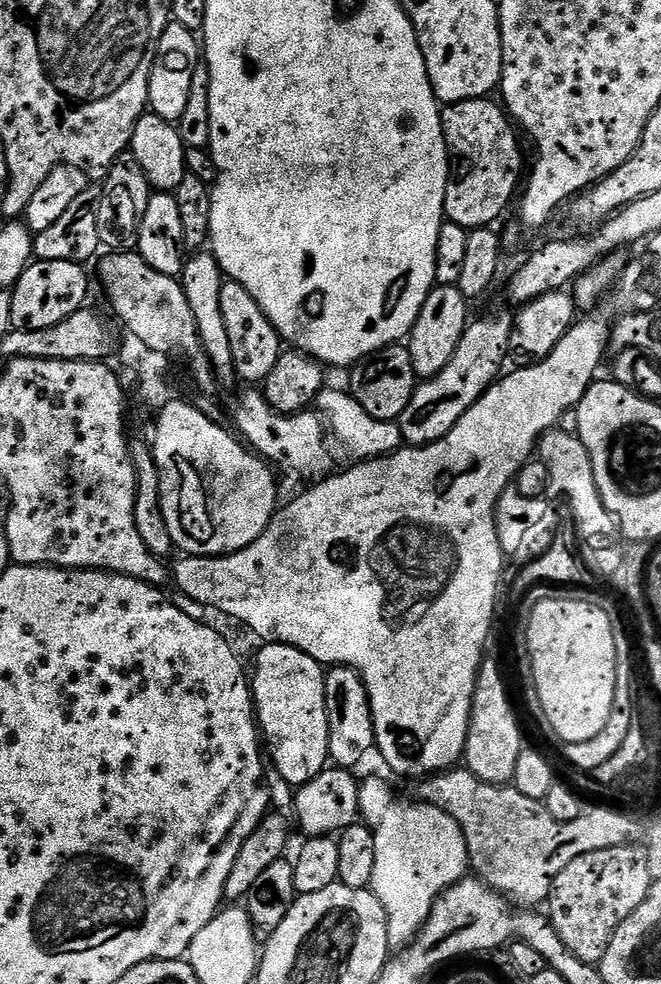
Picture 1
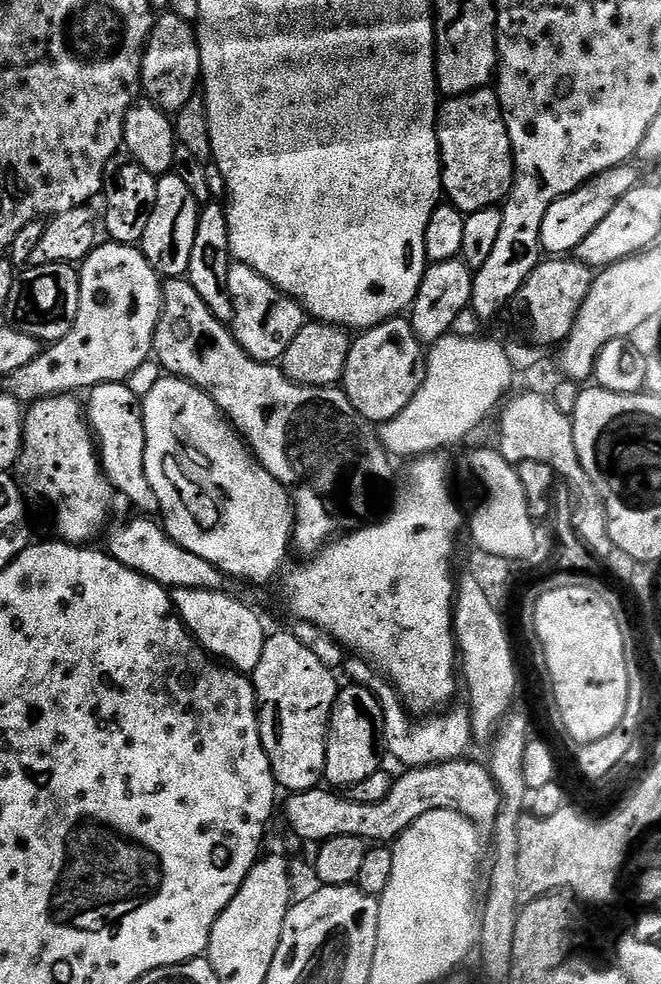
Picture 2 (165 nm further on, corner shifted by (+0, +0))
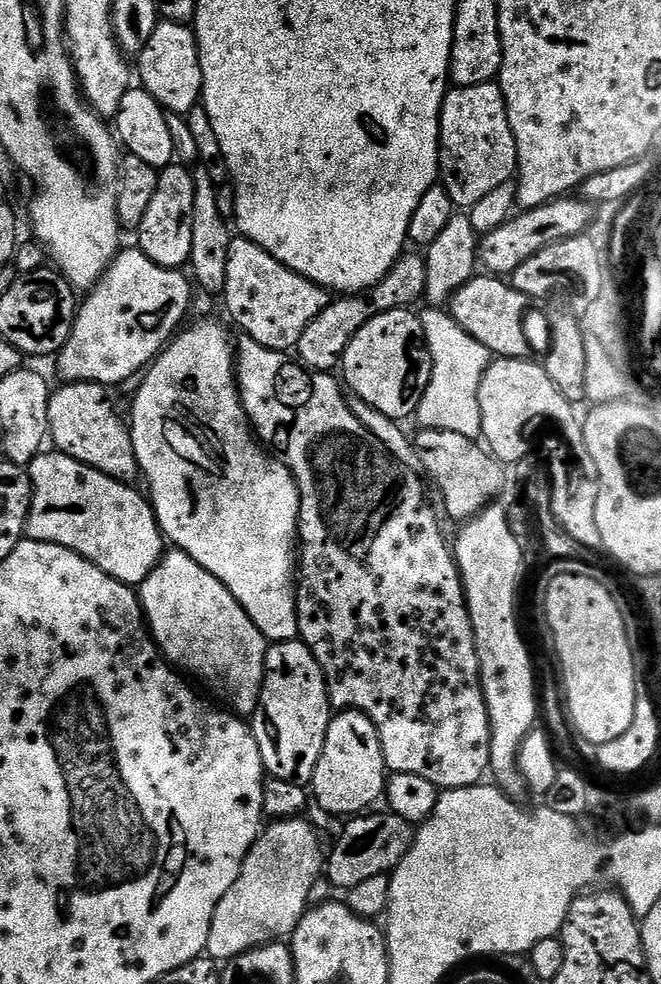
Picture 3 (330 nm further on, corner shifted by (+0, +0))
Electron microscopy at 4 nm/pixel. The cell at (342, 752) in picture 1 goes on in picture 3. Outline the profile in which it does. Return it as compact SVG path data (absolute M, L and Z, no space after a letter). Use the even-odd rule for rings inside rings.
M340 710L333 715L326 730L324 749L314 770L310 792L315 803L316 800L320 803L322 811L333 812L336 816L344 816L343 818L367 813L373 807L371 804L379 796L381 799L385 795L384 751L378 730L366 714Z

